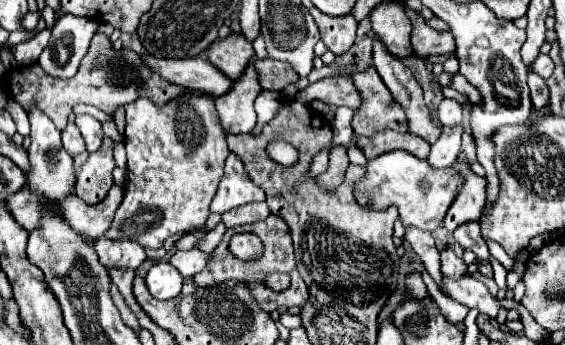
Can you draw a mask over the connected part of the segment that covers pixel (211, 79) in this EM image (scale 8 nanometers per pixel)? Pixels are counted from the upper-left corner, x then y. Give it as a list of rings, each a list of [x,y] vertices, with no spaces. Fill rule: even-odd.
[[[143,57],[143,61],[153,71],[159,71],[159,75],[163,75],[167,81],[191,91],[203,91],[203,93],[207,91],[209,95],[219,97],[233,87],[233,79],[229,79],[215,65],[203,61],[201,57],[183,59],[183,61]]]

